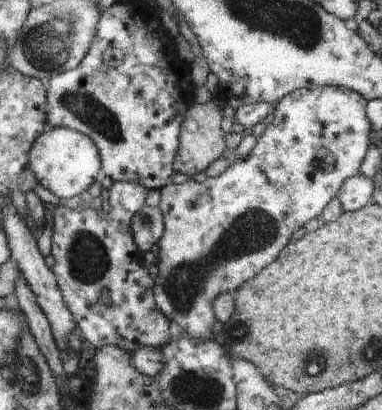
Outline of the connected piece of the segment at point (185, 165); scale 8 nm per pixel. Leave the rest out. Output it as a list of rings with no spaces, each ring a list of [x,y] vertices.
[[[214,100],[205,105],[195,102],[192,107],[187,108],[186,119],[180,131],[180,152],[173,163],[176,172],[184,173],[193,179],[196,173],[202,173],[212,161],[216,161],[224,153],[226,145],[222,133],[223,125],[220,123],[222,123],[222,115],[220,109],[214,105]]]

